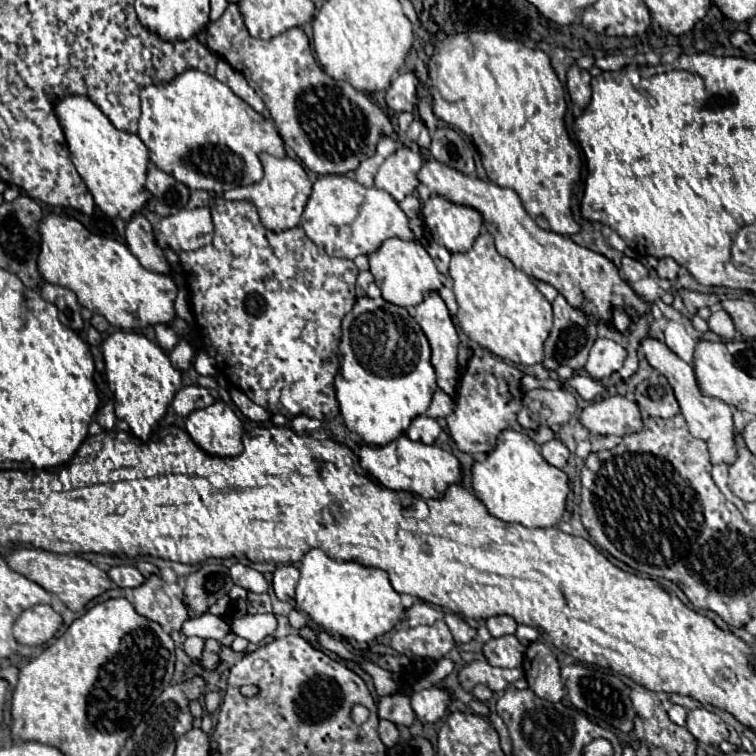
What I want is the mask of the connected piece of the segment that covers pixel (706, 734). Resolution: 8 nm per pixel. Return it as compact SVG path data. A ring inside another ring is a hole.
M703 707L689 711L687 729L691 731L691 735L697 741L709 743L709 745L717 745L717 743L729 739L729 731L727 731L727 725L723 723L723 719Z

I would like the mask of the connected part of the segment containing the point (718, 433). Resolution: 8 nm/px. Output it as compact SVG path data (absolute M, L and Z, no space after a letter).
M647 335L645 339L641 339L639 353L643 353L645 359L649 361L649 365L653 369L657 369L673 387L675 397L677 397L679 407L681 407L681 415L685 417L691 435L697 439L703 439L709 445L711 463L729 463L731 465L737 459L737 451L735 451L735 443L733 443L735 427L733 427L733 419L731 419L731 407L727 403L723 403L721 399L701 395L697 381L695 381L693 367L689 363L685 363L679 355L675 355L663 341Z

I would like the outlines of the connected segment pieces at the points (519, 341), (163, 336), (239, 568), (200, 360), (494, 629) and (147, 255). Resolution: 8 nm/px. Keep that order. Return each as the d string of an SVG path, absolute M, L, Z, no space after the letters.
M481 233L467 253L453 253L449 275L459 303L461 329L493 355L517 365L535 365L545 357L543 345L553 325L551 303L541 295L529 275L501 257L489 233Z
M159 323L159 325L155 325L155 333L157 333L157 343L159 343L159 347L163 347L163 351L171 351L171 347L175 347L177 333L173 331L173 327Z
M235 563L231 567L231 577L233 577L235 585L239 585L239 587L243 587L247 591L253 591L253 593L265 593L267 591L265 577L259 571L255 571L255 569L247 567L247 565Z
M198 350L195 356L193 366L196 371L202 376L216 376L217 369L215 367L215 361L207 353L202 350Z
M499 615L499 617L491 617L487 619L487 629L493 637L499 637L499 635L507 635L507 633L515 633L517 629L517 623L513 617L509 615Z
M135 213L127 221L125 239L127 239L127 247L145 269L155 271L155 273L169 273L169 265L163 255L163 249L155 243L151 223L147 221L143 213Z

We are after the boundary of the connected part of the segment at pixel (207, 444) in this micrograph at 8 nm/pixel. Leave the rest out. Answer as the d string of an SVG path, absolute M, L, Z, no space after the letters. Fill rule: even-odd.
M217 399L213 405L197 409L185 417L185 429L193 441L209 455L231 457L243 449L243 423L233 409Z

